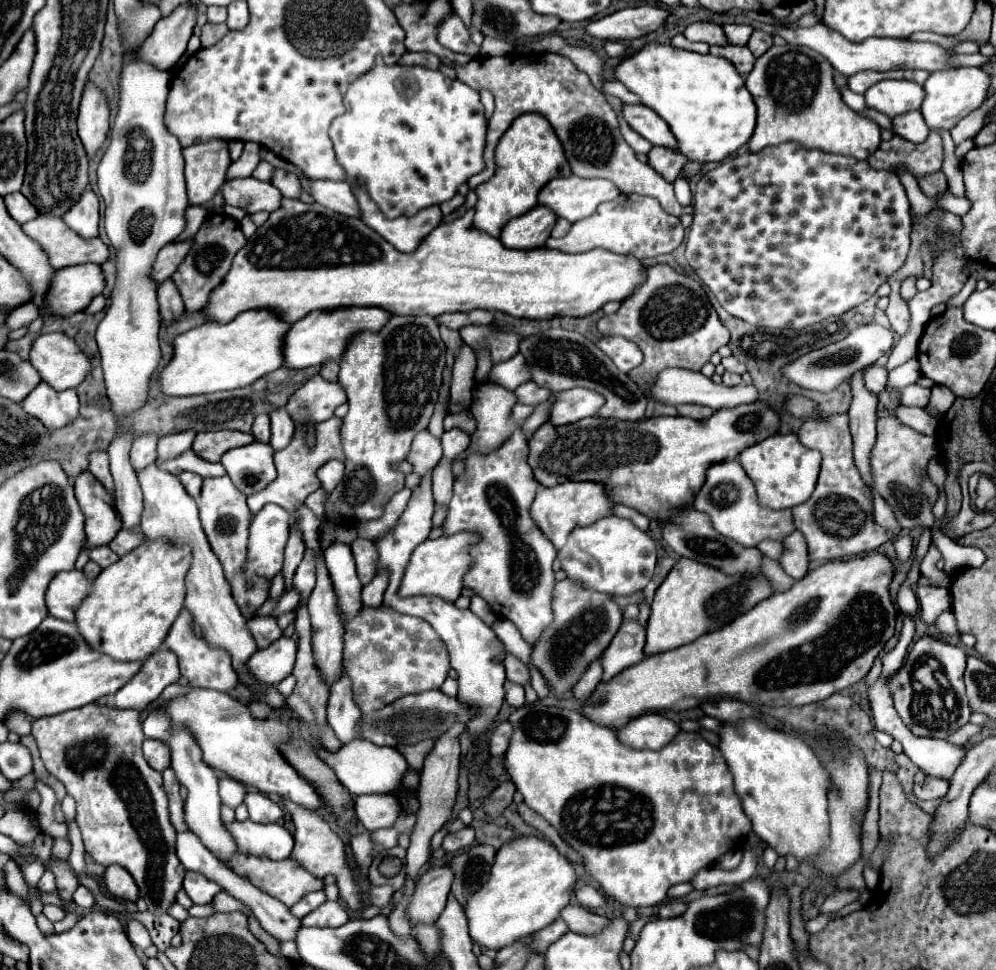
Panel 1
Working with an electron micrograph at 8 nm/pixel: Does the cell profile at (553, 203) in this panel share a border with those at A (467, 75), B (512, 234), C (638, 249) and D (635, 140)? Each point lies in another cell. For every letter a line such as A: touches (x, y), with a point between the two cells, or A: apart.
A: touches (601, 178)
B: touches (550, 209)
C: touches (597, 207)
D: apart

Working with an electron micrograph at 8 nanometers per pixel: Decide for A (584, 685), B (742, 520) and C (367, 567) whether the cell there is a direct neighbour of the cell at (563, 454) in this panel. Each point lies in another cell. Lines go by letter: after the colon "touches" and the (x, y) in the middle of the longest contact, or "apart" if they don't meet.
A: apart
B: touches (705, 475)
C: apart

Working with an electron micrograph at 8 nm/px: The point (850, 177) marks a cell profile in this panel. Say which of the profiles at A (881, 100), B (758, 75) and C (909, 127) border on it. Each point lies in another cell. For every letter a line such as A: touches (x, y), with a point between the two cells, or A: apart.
A: apart
B: touches (808, 149)
C: apart

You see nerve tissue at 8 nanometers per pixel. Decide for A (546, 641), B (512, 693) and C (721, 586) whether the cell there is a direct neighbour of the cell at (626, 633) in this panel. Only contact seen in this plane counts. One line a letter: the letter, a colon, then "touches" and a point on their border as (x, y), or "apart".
A: touches (613, 637)
B: apart
C: touches (645, 641)

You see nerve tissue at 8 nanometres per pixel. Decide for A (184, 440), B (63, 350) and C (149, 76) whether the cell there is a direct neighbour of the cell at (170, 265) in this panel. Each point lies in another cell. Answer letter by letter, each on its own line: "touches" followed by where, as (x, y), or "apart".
A: apart
B: apart
C: touches (155, 259)

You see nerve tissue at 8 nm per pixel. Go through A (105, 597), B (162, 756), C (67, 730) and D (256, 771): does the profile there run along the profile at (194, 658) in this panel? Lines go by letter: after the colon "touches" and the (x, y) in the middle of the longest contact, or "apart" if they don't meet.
A: touches (172, 624)
B: apart
C: apart
D: touches (214, 689)

